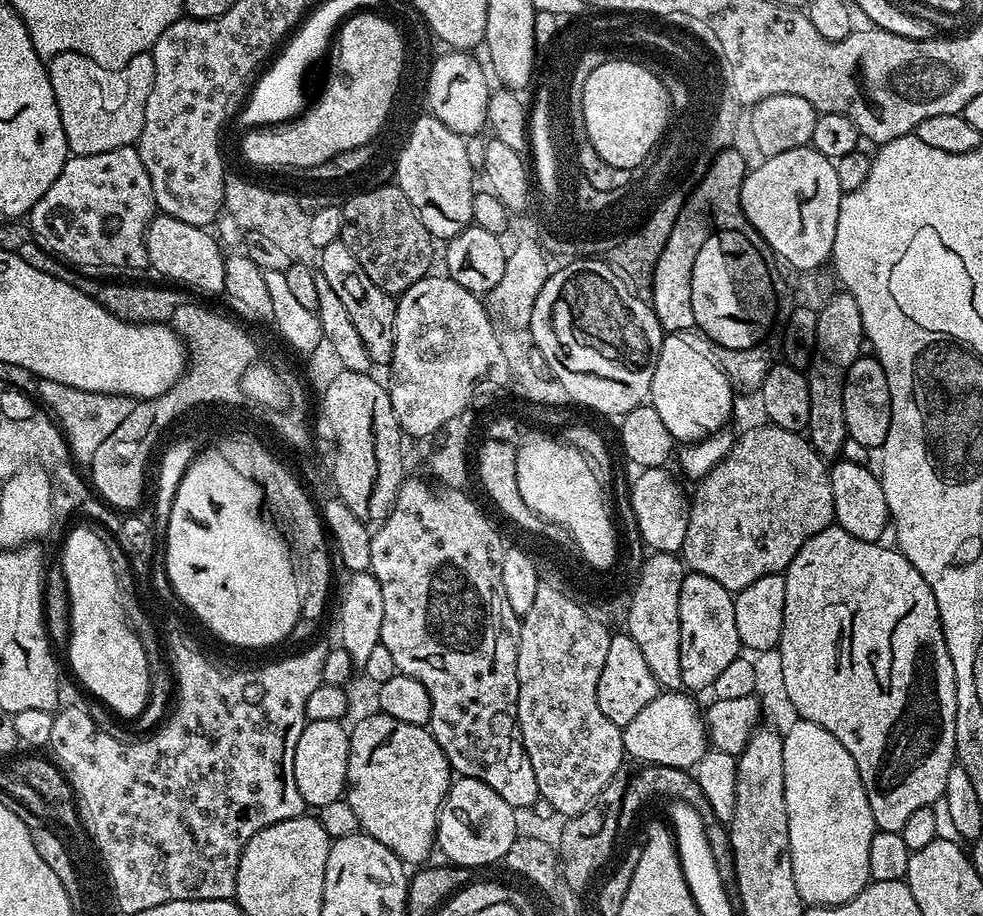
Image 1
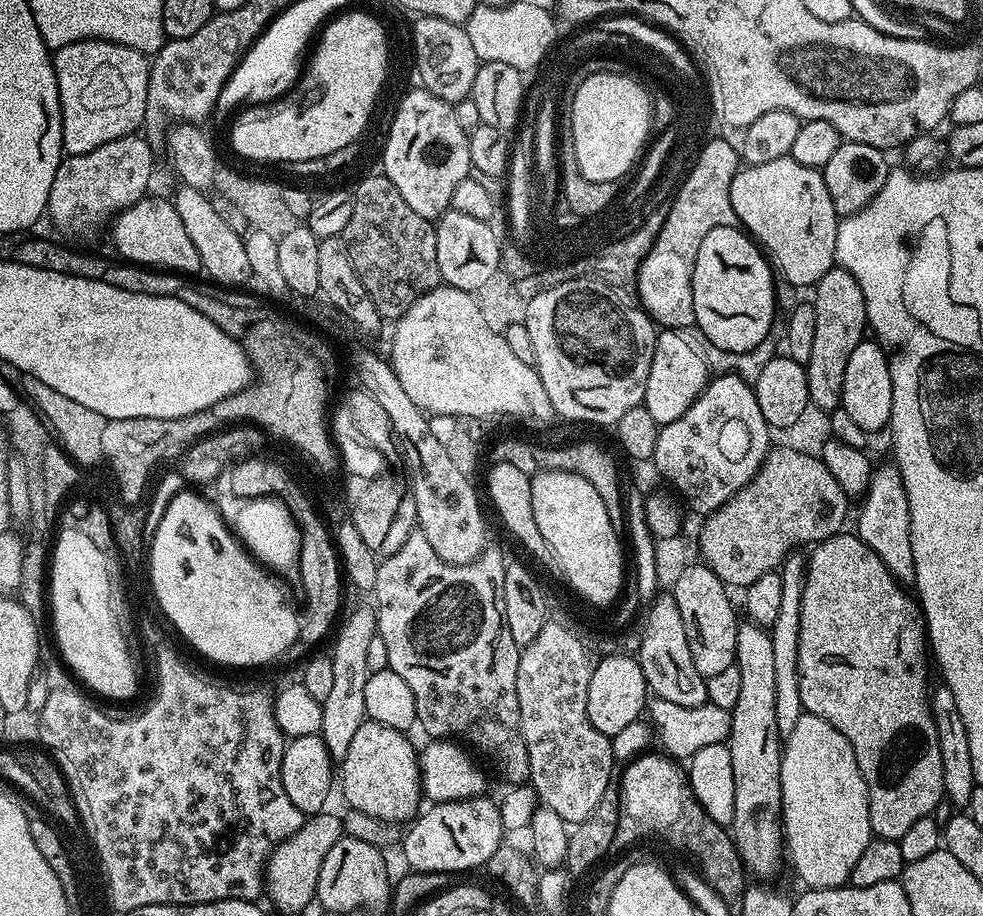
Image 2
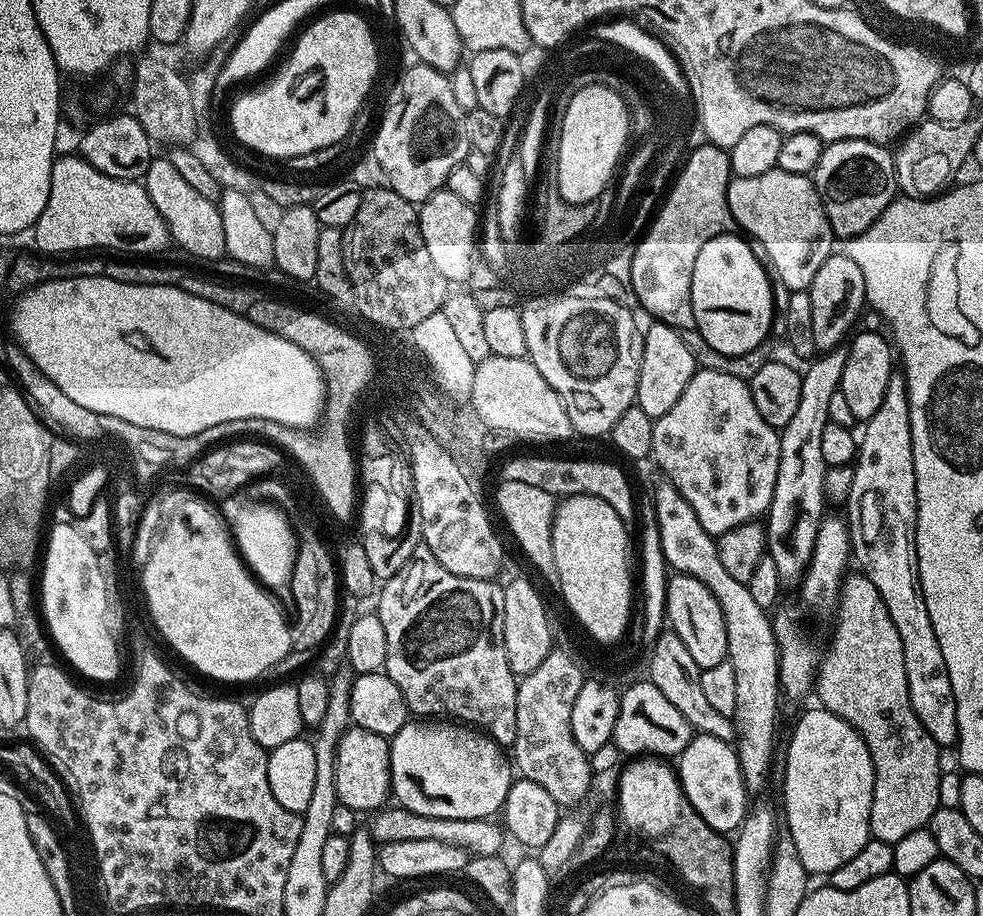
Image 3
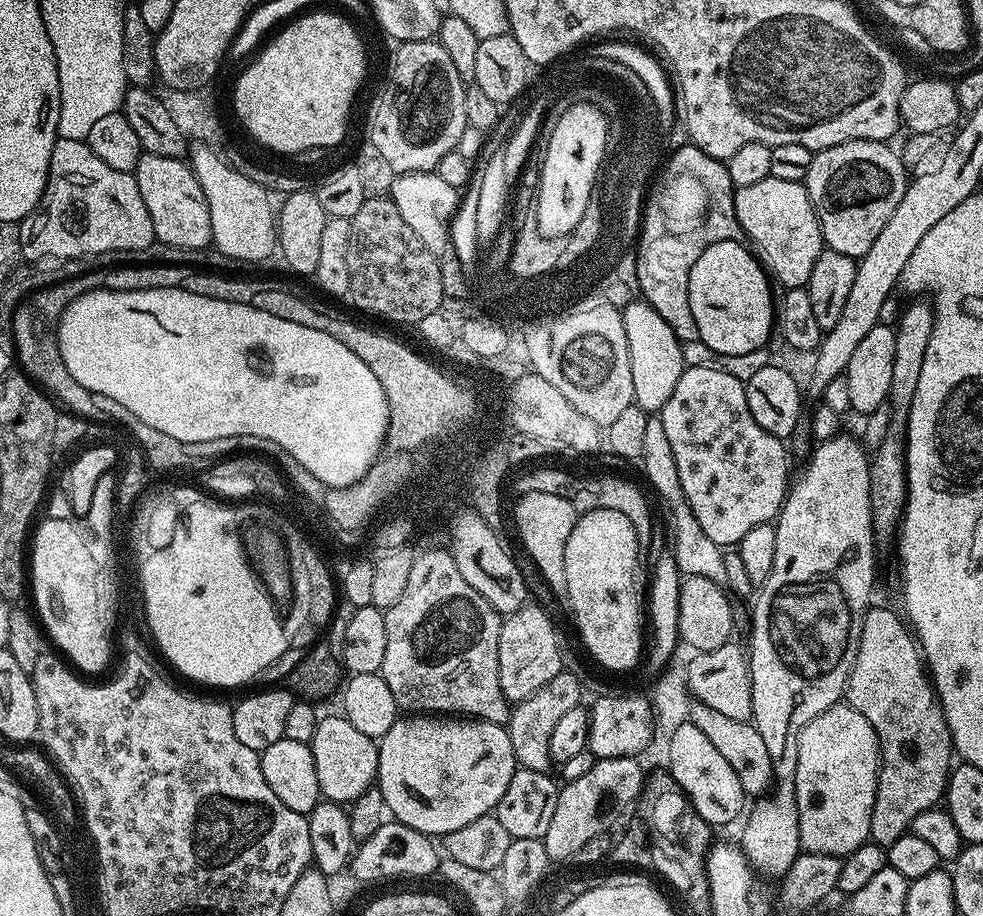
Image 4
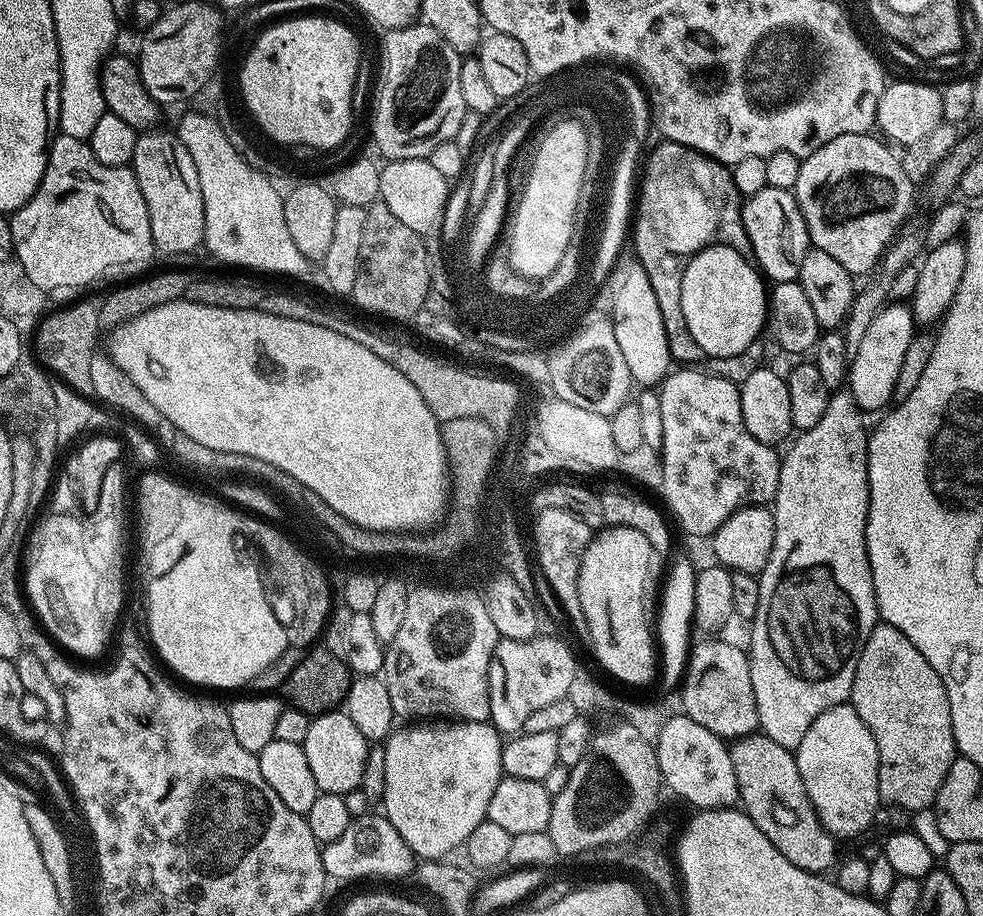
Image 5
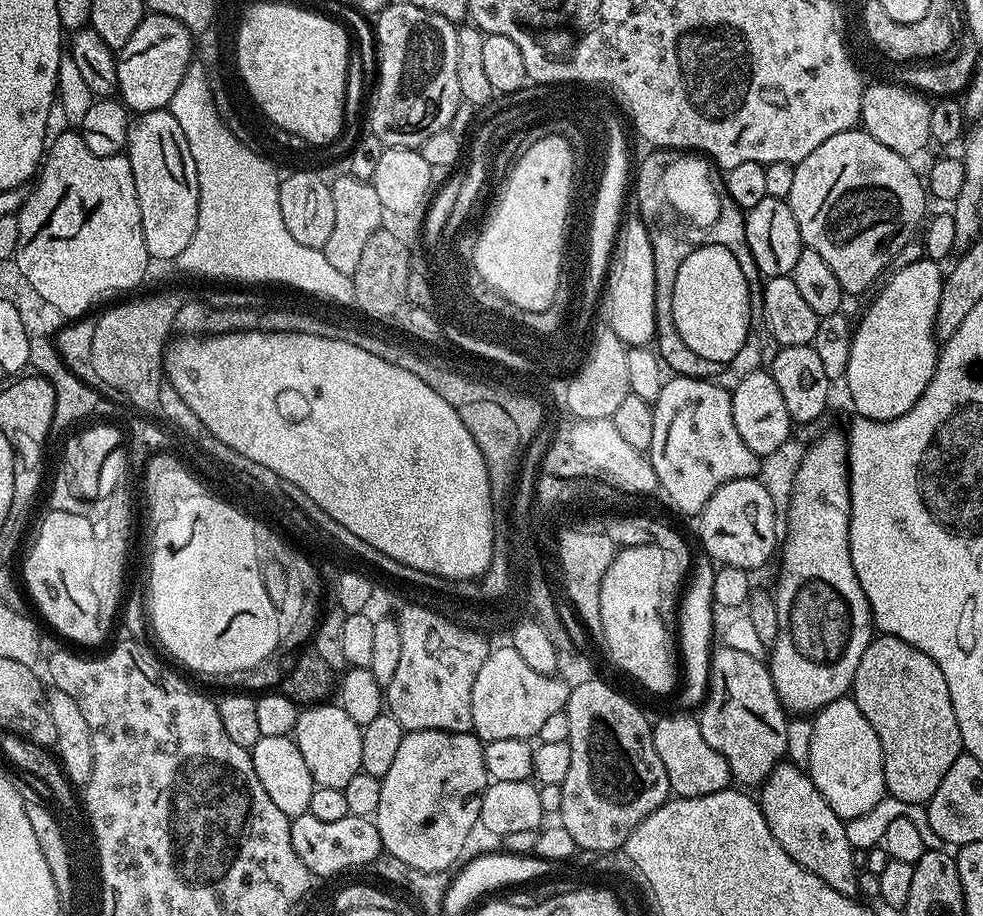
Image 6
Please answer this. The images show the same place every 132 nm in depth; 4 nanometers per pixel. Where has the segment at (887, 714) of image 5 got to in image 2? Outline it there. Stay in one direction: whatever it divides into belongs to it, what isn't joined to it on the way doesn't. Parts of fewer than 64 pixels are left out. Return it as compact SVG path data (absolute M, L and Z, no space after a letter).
M855 534L831 536L819 541L812 550L813 552L807 553L806 556L802 608L798 626L798 662L796 663L798 666L798 694L802 694L802 706L807 715L817 716L830 722L830 726L834 726L834 730L838 730L838 734L842 734L842 738L846 738L846 742L850 742L850 746L854 750L854 758L858 762L858 770L868 783L868 809L870 810L873 837L881 840L900 841L902 834L906 834L906 830L910 830L910 826L914 826L914 822L918 822L918 818L933 815L937 811L935 808L939 806L940 800L942 804L945 799L944 783L942 782L942 754L938 750L938 730L934 726L930 703L929 657L926 655L926 629L922 613L917 601L911 595L908 597L904 593L907 591L902 587L900 581L893 578L890 570L882 562L882 558L878 558L878 554L874 554L874 550L870 550L870 546L866 546L866 542L862 542L859 536Z

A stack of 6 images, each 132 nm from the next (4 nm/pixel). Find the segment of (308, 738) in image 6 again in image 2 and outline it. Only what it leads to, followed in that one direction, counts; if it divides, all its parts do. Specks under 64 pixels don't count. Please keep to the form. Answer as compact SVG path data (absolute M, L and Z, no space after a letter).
M369 719L358 726L350 750L346 750L346 758L338 768L338 788L344 791L351 811L389 822L408 822L417 815L422 801L418 748L408 738L405 733Z

